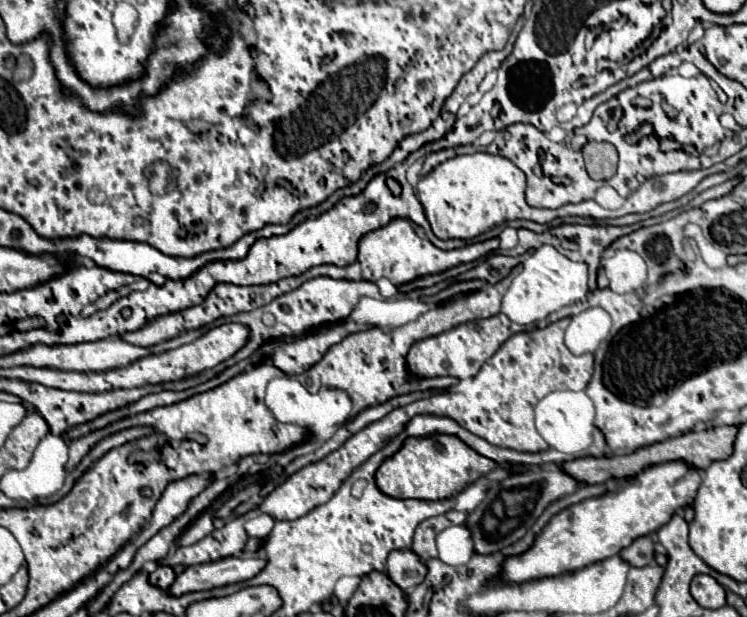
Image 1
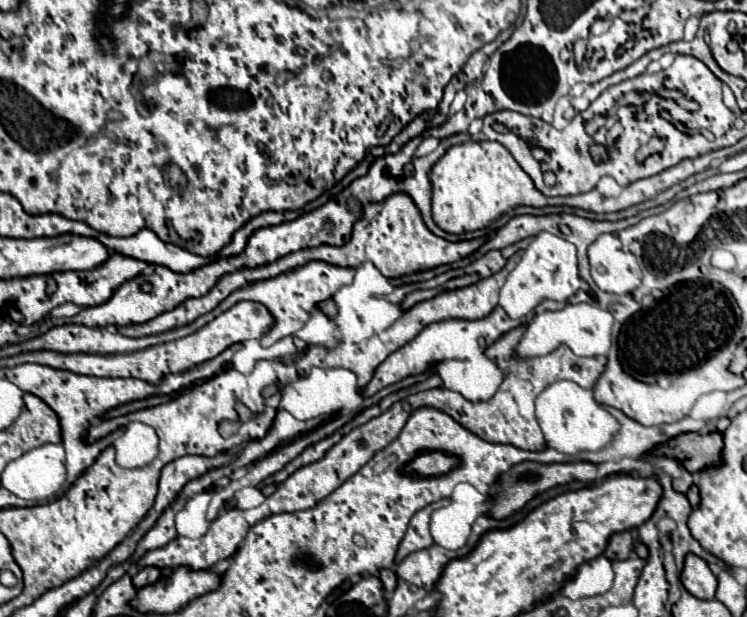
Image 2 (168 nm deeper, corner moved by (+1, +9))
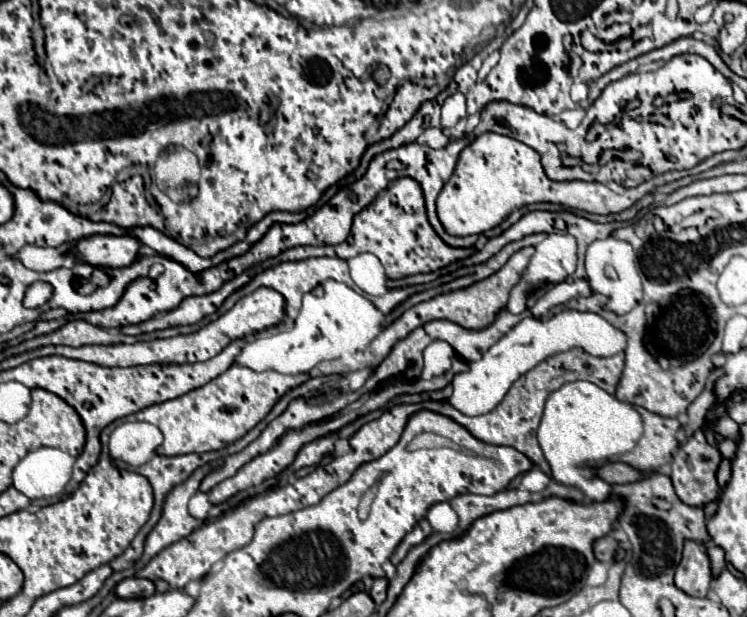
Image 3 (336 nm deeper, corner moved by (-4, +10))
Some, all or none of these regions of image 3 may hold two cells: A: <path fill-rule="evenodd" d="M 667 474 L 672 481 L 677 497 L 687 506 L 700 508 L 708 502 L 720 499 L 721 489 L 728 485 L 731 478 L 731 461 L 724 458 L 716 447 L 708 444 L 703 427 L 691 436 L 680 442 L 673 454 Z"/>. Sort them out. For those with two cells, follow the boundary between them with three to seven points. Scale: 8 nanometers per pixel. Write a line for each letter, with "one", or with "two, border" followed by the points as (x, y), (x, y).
A: two, border (723, 457), (715, 473), (717, 484), (721, 488)

